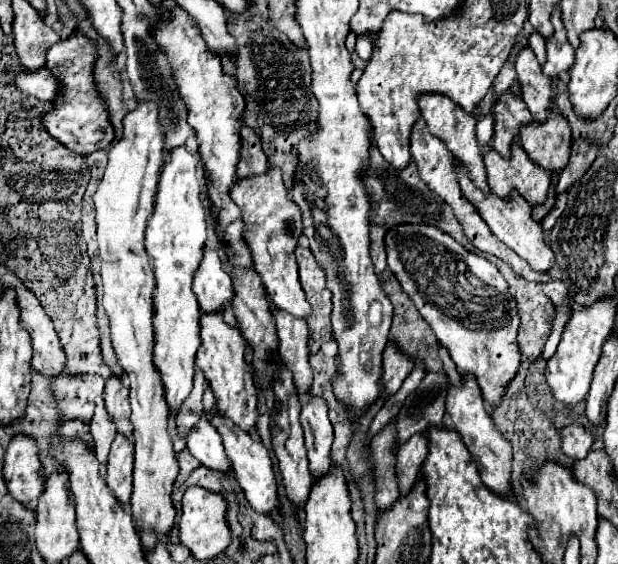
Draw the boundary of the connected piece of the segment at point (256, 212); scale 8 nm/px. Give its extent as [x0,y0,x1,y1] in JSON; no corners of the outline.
[231,169,311,319]

